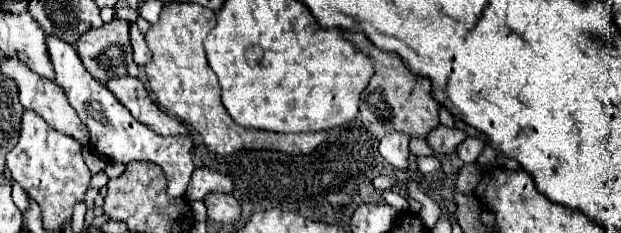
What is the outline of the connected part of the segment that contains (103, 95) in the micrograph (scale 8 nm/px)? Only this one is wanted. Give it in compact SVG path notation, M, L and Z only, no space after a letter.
M46 37L46 45L48 45L48 53L50 59L54 63L54 71L56 71L56 83L64 89L70 105L74 107L74 111L78 113L80 121L88 127L90 131L90 145L104 157L108 157L110 161L118 161L118 163L132 163L132 161L150 161L150 163L158 163L166 177L168 177L168 195L172 197L182 197L188 189L190 183L190 175L196 169L194 161L192 161L192 139L188 135L182 137L160 137L158 133L154 133L150 127L146 127L144 123L138 123L130 111L104 87L100 85L82 65L76 49L72 45L68 45L62 39L56 37Z

